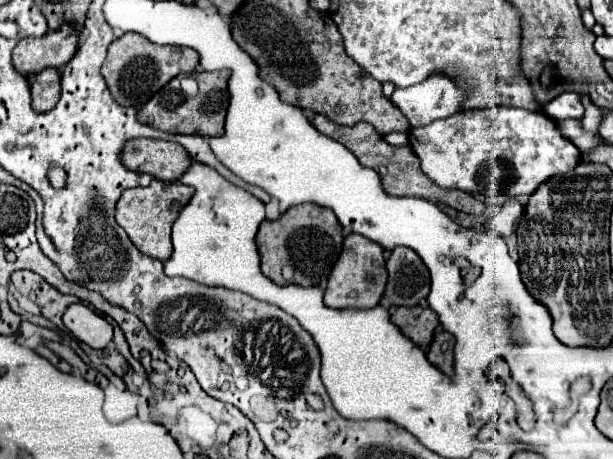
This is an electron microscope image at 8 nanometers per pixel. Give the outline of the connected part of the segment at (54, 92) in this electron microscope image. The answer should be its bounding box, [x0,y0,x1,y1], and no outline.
[30,69,60,113]

